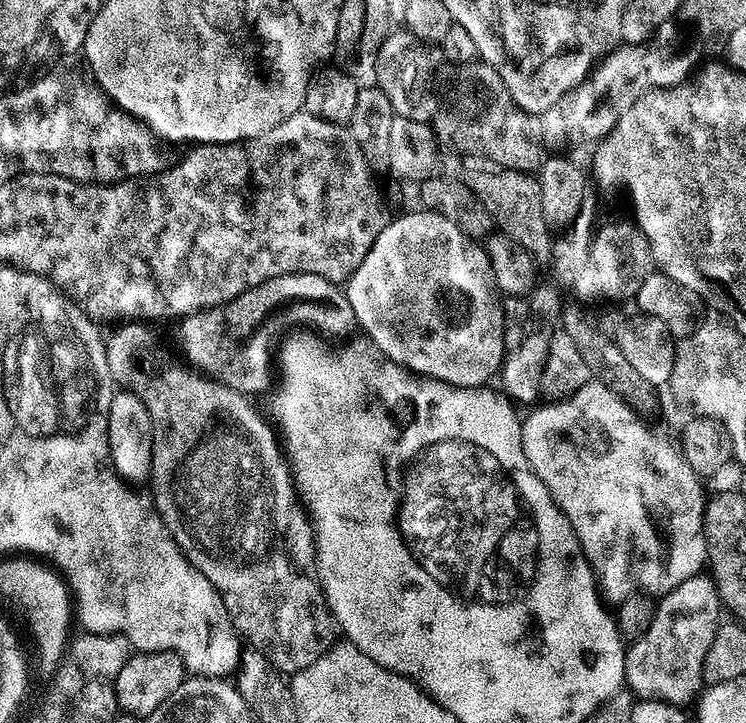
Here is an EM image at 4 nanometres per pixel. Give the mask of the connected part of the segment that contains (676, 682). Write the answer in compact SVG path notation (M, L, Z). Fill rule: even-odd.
M711 575L691 576L674 590L663 593L659 597L656 613L648 629L627 645L624 654L624 678L627 687L637 697L645 700L665 700L681 706L686 704L686 700L695 701L705 687L706 650L710 650L710 642L714 642L714 634L722 622L720 612L722 613L722 605Z

